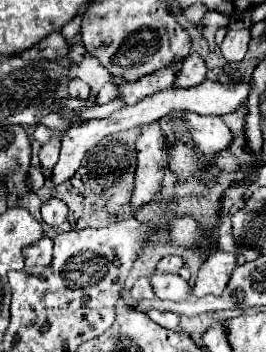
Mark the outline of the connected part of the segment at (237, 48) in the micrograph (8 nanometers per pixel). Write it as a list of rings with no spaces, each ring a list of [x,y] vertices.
[[[231,29],[227,31],[223,43],[221,43],[221,55],[225,61],[233,63],[233,61],[241,61],[245,57],[247,51],[247,43],[249,43],[249,29]]]

